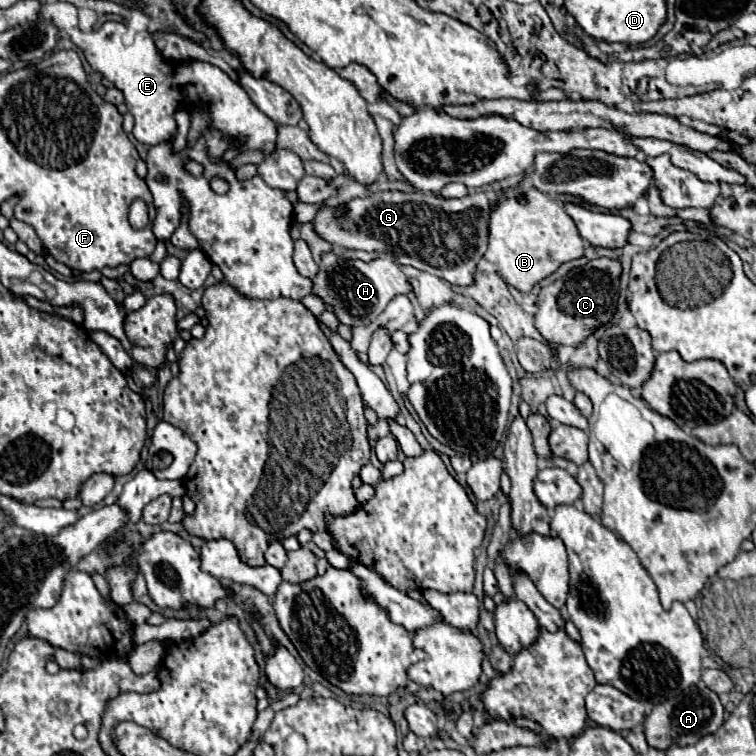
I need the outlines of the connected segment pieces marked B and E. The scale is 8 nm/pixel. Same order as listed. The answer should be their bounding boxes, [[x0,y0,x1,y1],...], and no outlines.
[[485,189,585,293],[41,3,277,161]]

